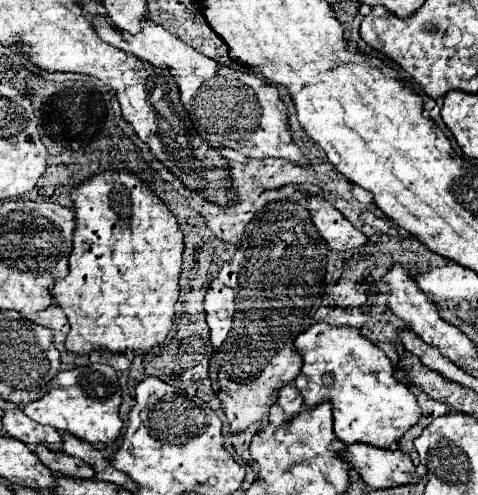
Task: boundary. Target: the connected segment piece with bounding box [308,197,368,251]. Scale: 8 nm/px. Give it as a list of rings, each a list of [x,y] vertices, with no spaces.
[[[308,197],[308,211],[320,235],[326,239],[330,251],[350,251],[354,247],[368,243],[368,237],[360,233],[324,197]]]

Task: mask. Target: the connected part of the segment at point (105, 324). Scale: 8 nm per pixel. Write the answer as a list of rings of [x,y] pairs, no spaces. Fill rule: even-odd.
[[[106,169],[102,173],[96,173],[90,179],[78,183],[72,189],[70,197],[72,197],[74,213],[76,213],[74,215],[76,227],[74,227],[74,241],[72,241],[74,245],[72,245],[72,251],[70,251],[70,273],[62,281],[56,281],[52,285],[54,301],[64,309],[64,313],[70,321],[70,333],[66,337],[66,349],[74,351],[74,353],[90,353],[90,351],[96,351],[96,349],[112,351],[112,353],[124,353],[128,349],[144,351],[144,353],[150,351],[154,345],[164,341],[164,337],[172,329],[172,321],[174,321],[174,305],[176,305],[176,299],[178,299],[178,277],[180,277],[180,271],[182,271],[182,249],[184,249],[182,231],[178,229],[176,217],[156,197],[156,193],[152,189],[148,189],[148,185],[140,177],[136,177],[134,173],[130,173],[126,169]]]

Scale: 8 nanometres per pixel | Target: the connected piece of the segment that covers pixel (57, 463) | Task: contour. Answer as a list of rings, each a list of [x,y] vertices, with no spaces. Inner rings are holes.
[[[40,445],[40,447],[34,447],[36,455],[40,457],[40,461],[52,469],[56,475],[62,475],[62,477],[72,477],[72,479],[94,479],[96,471],[84,463],[82,459],[76,459],[76,457],[70,457],[66,453],[52,453],[48,447]]]

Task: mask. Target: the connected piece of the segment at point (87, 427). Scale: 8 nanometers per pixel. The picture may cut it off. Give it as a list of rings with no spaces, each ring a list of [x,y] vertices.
[[[96,363],[94,367],[78,367],[58,373],[50,381],[50,391],[42,399],[24,405],[24,413],[28,413],[28,417],[36,423],[50,425],[60,433],[70,433],[86,443],[112,445],[122,431],[122,419],[118,413],[120,403],[122,391],[116,371],[108,365]]]

